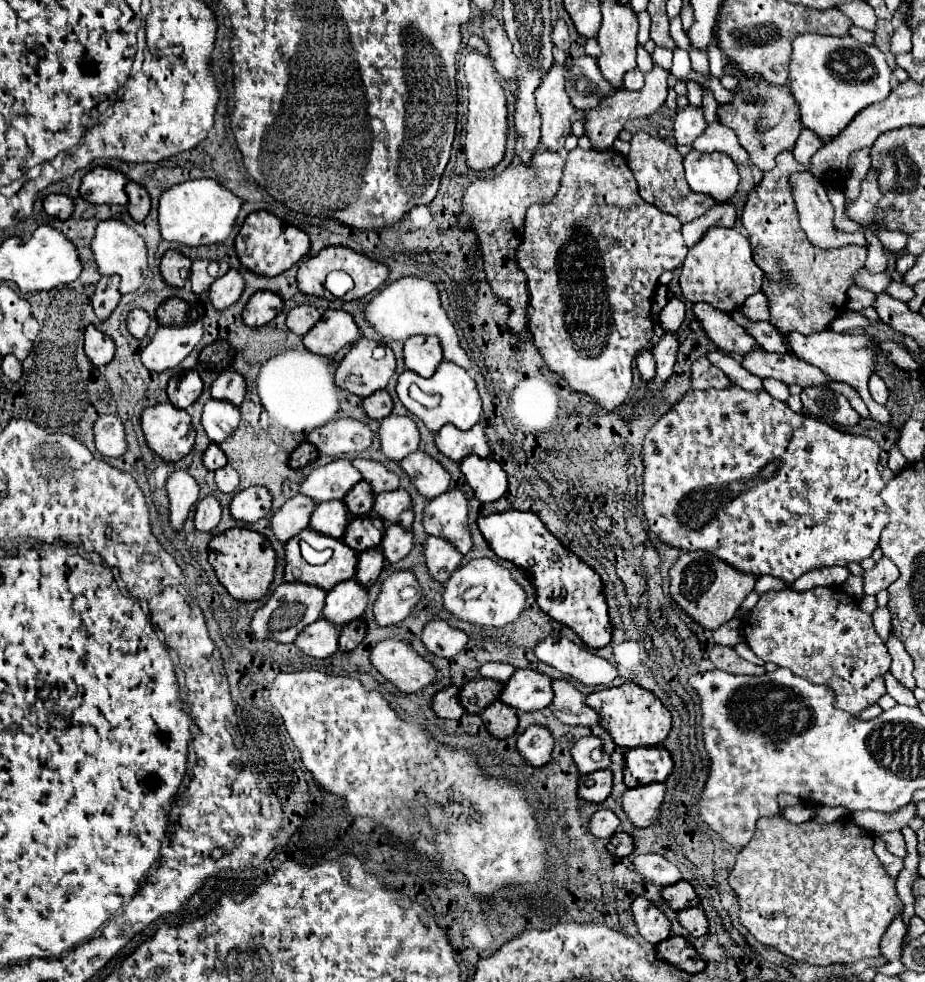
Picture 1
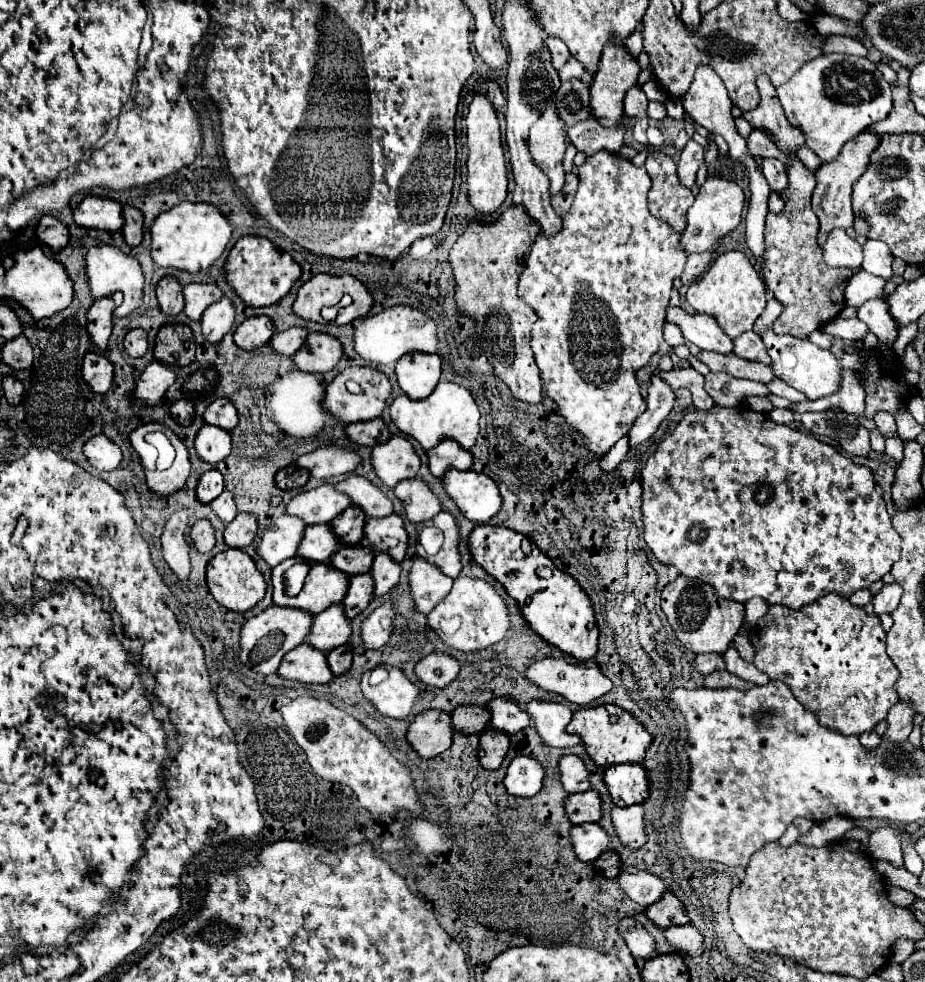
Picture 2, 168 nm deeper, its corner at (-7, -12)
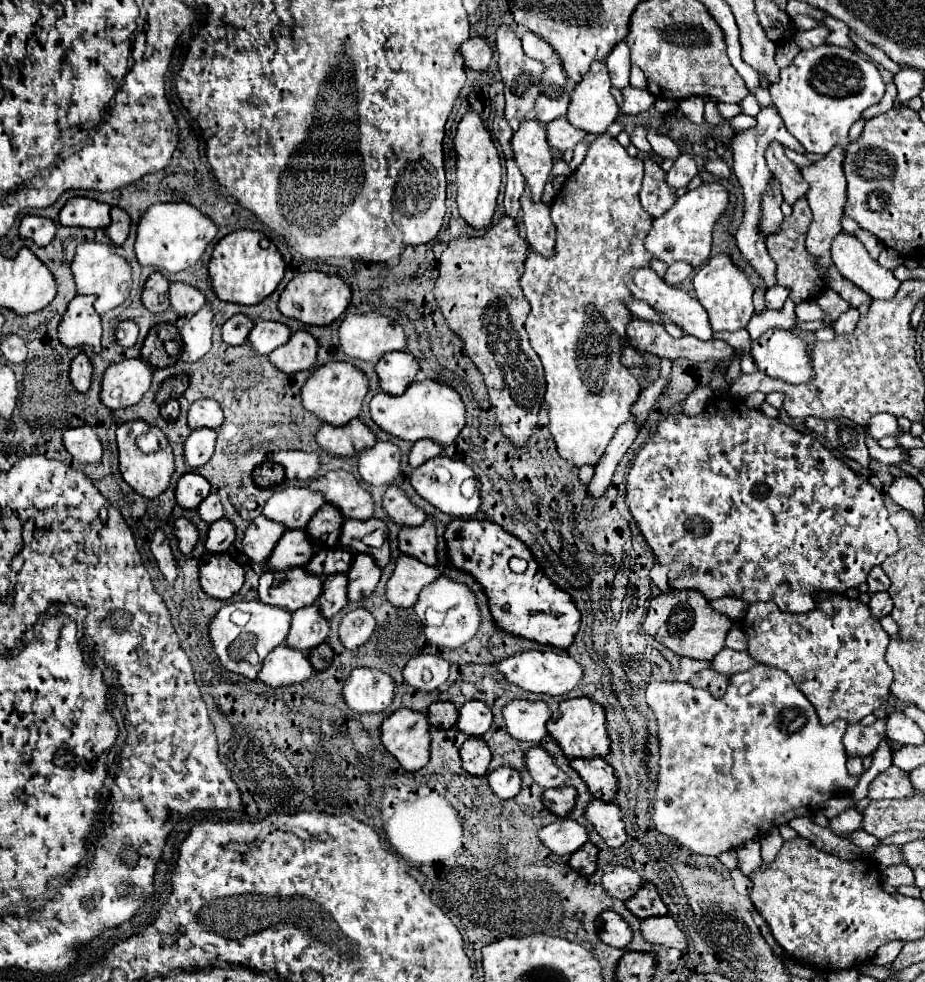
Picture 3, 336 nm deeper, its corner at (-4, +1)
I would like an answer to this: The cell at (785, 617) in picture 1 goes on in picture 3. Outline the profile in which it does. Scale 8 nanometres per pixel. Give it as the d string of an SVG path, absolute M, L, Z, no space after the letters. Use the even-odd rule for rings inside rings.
M815 593L815 607L811 613L783 613L777 605L757 601L749 607L747 617L741 623L749 639L749 655L763 665L785 671L797 689L813 703L819 721L823 725L835 719L845 719L847 723L859 723L865 715L881 709L889 699L889 687L893 681L893 671L885 661L889 635L881 627L879 619L869 611L859 599L849 599L843 593Z

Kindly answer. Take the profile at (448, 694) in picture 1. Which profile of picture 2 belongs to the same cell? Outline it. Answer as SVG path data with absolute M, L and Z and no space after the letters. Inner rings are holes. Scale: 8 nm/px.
M440 710L420 712L408 726L406 740L410 748L422 758L434 758L450 748L452 744L452 724L450 714Z

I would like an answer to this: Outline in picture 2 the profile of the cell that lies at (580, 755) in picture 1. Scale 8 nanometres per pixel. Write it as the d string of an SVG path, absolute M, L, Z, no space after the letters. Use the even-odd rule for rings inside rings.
M562 756L558 760L558 770L560 770L560 782L568 794L590 790L588 772L578 756Z

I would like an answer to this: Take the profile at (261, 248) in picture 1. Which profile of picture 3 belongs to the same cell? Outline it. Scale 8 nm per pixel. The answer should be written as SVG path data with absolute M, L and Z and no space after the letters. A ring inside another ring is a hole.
M233 231L225 235L213 251L213 257L209 261L209 275L213 289L219 299L231 301L231 303L241 303L241 305L255 305L261 303L265 297L269 297L277 285L281 283L285 275L285 259L277 251L277 247L271 243L269 247L261 247L263 233L261 231Z

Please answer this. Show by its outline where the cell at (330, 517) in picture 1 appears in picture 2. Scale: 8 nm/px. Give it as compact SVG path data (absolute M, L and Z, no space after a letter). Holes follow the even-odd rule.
M328 524L306 526L296 556L304 562L328 562L338 546L340 542Z

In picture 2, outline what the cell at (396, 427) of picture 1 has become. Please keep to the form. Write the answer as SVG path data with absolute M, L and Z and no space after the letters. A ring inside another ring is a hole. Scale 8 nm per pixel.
M392 436L388 442L372 448L372 468L388 488L394 488L398 482L418 474L420 458L410 440Z

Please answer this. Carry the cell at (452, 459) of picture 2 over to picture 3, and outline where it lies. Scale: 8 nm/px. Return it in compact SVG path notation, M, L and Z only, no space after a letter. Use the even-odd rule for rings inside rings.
M429 439L417 441L417 443L413 443L413 449L409 453L409 465L411 467L419 467L425 461L443 455L443 451L445 451L445 447L439 445L439 443L435 443L435 441L429 441Z

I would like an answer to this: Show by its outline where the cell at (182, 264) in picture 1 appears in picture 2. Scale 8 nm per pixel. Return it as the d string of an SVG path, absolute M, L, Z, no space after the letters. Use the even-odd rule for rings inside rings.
M166 276L162 278L158 284L156 284L156 296L158 296L158 304L160 304L160 310L164 314L180 314L182 308L184 308L184 298L182 298L182 286Z

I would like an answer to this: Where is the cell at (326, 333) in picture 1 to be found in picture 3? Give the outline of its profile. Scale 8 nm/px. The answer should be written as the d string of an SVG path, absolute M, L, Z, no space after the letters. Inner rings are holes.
M301 329L295 331L285 345L275 349L269 355L269 359L277 369L281 369L287 375L293 375L315 367L317 349L319 349L319 341L309 331Z

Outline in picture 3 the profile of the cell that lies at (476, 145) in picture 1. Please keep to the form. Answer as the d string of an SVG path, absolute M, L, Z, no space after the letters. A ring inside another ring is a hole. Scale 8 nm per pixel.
M465 111L457 135L455 135L455 153L457 153L457 205L461 217L475 229L487 227L495 213L497 195L501 187L501 159L495 149L493 137L485 127L481 113Z

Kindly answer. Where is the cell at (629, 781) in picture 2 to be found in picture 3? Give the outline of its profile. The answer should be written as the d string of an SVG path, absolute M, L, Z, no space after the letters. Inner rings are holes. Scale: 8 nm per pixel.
M603 757L575 759L571 761L571 767L583 777L595 799L615 801L619 791L619 779L615 775L615 769Z

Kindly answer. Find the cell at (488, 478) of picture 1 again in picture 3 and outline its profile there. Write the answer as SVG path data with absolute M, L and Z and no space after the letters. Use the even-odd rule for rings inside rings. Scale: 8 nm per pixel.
M433 457L429 461L425 461L421 467L413 469L411 473L411 483L413 487L417 489L417 493L433 503L435 507L439 507L443 513L447 515L453 515L453 517L473 517L479 507L481 507L481 493L475 493L473 497L463 497L461 493L461 483L467 479L467 477L473 477L473 469L465 463L465 461L457 461L457 459L451 459L451 457Z

